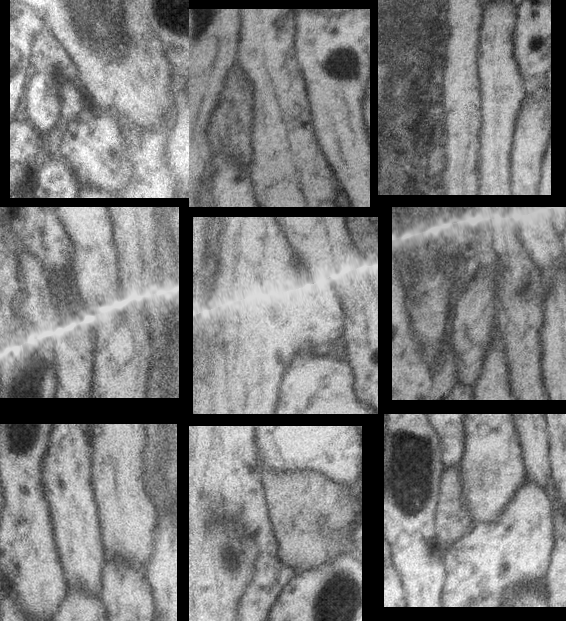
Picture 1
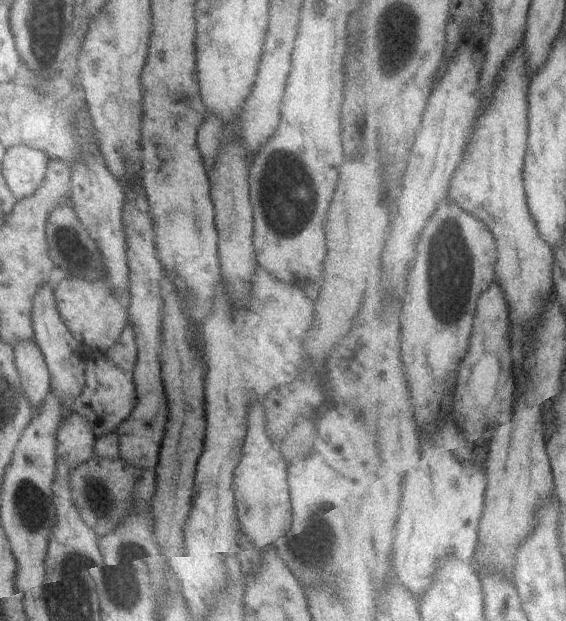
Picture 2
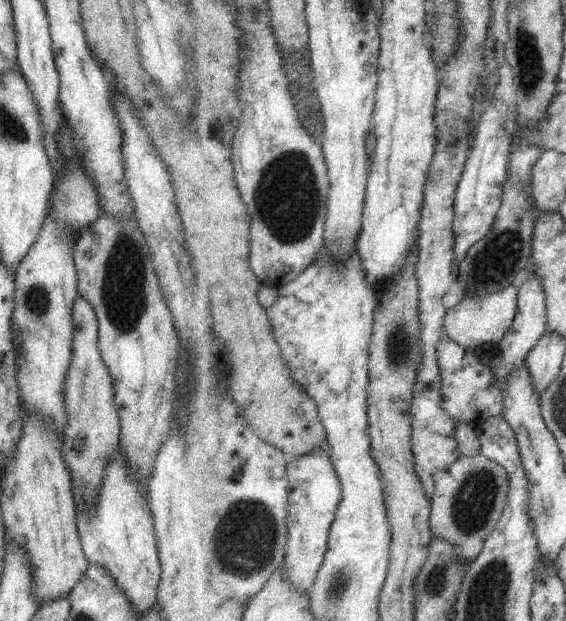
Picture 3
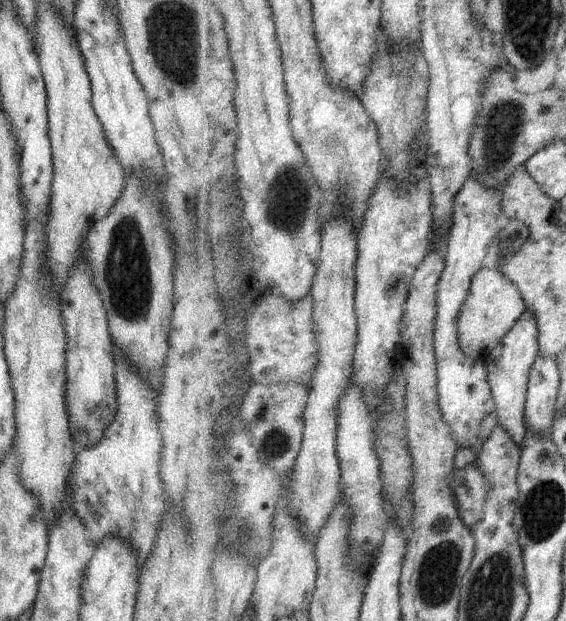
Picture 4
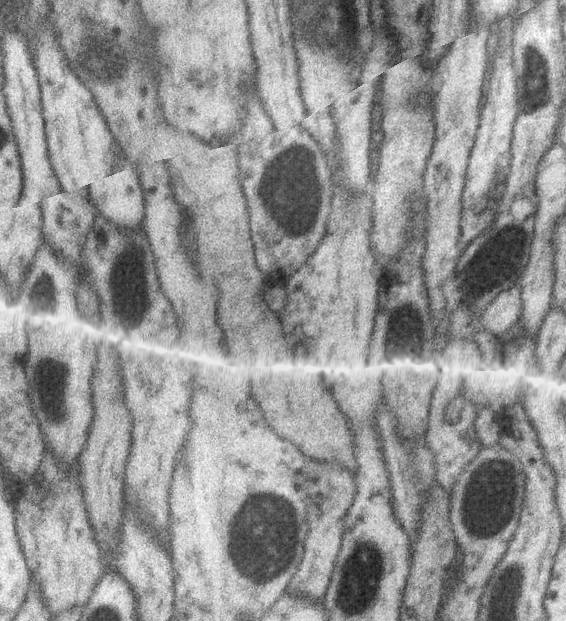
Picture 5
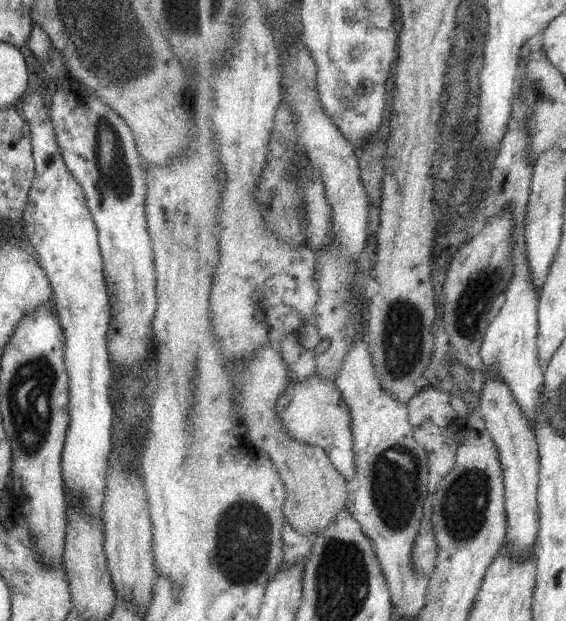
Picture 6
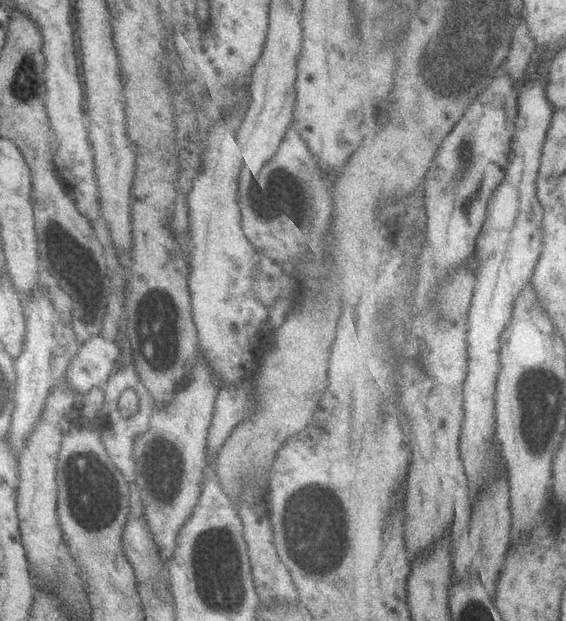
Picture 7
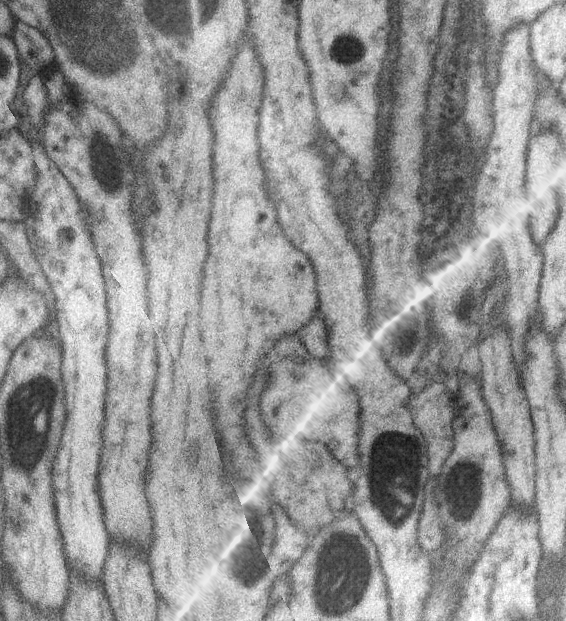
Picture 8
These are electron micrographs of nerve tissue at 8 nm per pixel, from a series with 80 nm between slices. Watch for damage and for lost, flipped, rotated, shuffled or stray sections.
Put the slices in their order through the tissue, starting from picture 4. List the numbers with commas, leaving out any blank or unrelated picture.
4, 2, 3, 5, 7, 6, 8, 1

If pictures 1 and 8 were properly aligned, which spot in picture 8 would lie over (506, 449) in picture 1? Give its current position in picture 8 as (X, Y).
(491, 452)

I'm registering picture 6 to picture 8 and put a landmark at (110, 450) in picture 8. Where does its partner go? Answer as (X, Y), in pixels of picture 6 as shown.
(110, 436)

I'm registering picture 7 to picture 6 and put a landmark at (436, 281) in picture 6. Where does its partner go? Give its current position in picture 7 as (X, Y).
(123, 269)

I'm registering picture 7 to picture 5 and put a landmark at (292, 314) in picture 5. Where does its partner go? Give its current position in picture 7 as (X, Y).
(272, 307)

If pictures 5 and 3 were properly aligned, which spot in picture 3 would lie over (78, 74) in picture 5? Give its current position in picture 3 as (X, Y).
(97, 71)

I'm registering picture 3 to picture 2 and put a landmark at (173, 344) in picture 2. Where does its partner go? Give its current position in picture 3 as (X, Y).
(401, 347)

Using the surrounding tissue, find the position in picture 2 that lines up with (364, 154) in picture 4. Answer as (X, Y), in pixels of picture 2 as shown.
(210, 151)

